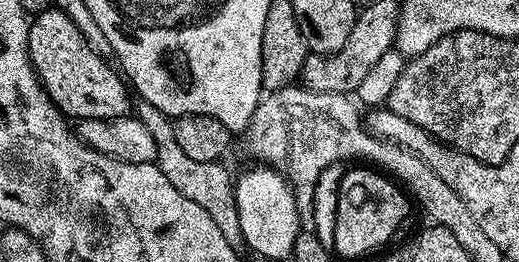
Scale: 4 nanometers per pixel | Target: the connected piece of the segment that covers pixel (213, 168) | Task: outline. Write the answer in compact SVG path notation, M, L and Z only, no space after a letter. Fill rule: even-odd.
M142 102L136 108L138 119L142 120L148 130L152 130L152 138L158 144L158 159L156 161L158 169L188 198L191 202L196 202L196 206L204 206L208 214L212 217L212 222L220 226L220 234L228 238L228 242L235 246L242 244L242 231L240 230L240 214L236 210L236 198L234 197L235 177L230 176L230 172L225 168L225 163L213 160L212 162L195 162L194 159L188 158L180 146L176 146L174 137L174 125L171 117L165 116L160 110L156 110L151 104Z

